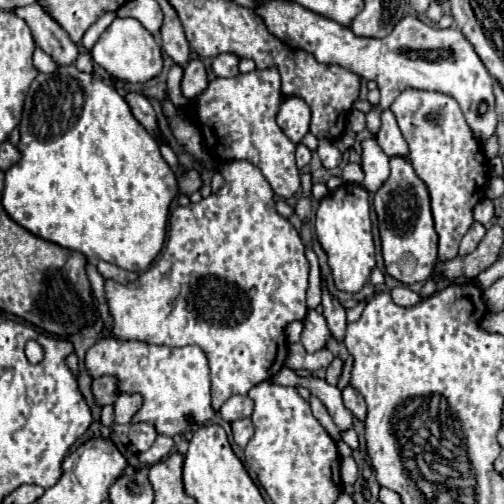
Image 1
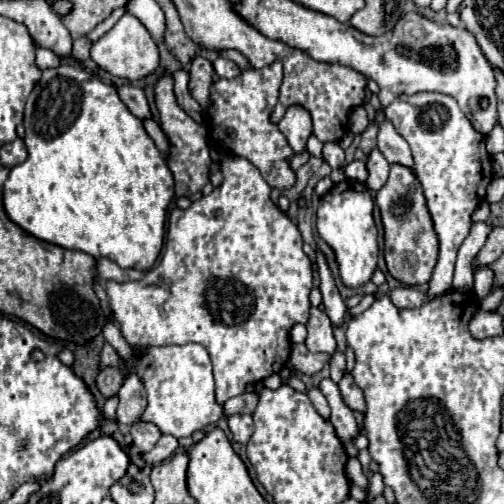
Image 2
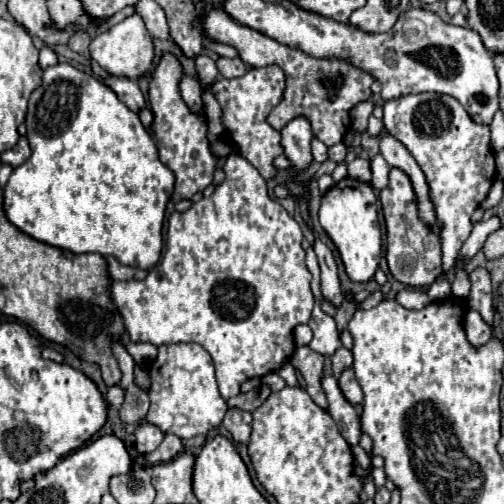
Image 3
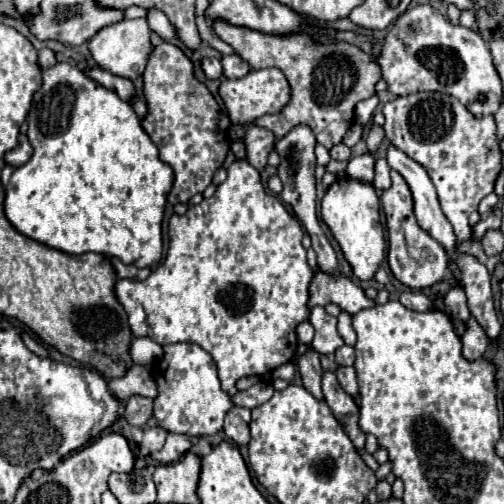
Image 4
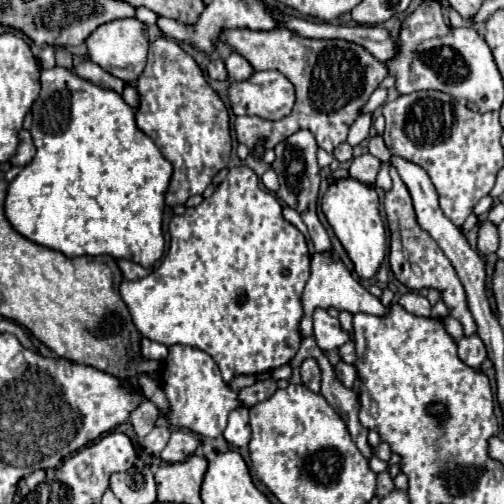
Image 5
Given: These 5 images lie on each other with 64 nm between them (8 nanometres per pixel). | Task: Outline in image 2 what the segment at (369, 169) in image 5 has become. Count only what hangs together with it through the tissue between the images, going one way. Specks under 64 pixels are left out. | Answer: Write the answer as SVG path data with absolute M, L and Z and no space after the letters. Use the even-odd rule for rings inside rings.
M360 160L350 162L350 164L344 168L344 174L346 174L346 178L356 180L356 182L366 182L366 178L368 178L366 164L364 164L364 162L360 162Z

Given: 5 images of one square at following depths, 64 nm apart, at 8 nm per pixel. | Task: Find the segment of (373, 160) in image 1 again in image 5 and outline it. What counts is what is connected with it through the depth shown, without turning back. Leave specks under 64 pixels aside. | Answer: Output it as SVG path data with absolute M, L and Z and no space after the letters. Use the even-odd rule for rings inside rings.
M382 162L382 164L380 164L378 178L376 178L376 186L378 186L378 188L382 188L384 192L392 188L392 180L390 180L390 174L388 174L388 170L390 170L390 164L388 164L388 162Z

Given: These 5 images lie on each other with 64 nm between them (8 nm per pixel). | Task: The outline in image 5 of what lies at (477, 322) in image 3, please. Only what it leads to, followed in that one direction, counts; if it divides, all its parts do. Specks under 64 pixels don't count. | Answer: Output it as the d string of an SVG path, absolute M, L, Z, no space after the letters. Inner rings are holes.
M464 336L458 342L458 356L462 362L466 362L472 368L480 368L480 364L486 360L486 346L482 338L476 336Z

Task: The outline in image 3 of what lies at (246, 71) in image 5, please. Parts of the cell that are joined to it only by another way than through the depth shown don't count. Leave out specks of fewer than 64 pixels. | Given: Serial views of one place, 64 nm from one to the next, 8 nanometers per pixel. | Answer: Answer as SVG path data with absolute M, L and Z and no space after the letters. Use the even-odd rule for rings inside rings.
M218 58L216 66L218 66L218 72L220 72L222 78L238 78L238 76L242 76L248 70L246 64L240 58L234 58L234 60Z

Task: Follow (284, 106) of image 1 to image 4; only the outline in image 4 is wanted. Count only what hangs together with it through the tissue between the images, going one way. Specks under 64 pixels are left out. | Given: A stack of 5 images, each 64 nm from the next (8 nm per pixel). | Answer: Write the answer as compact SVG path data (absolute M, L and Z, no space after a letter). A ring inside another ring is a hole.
M298 124L296 128L292 128L292 132L288 132L286 136L282 136L276 142L276 152L280 154L282 162L278 166L278 176L284 184L284 190L280 194L280 198L292 206L294 214L298 216L298 220L302 222L302 226L306 228L306 232L312 238L312 248L318 254L318 266L324 274L338 274L338 260L336 254L330 246L330 242L326 240L318 218L316 218L316 178L314 178L314 168L316 168L316 156L314 156L314 146L316 146L316 138L312 134L312 130L304 124Z

